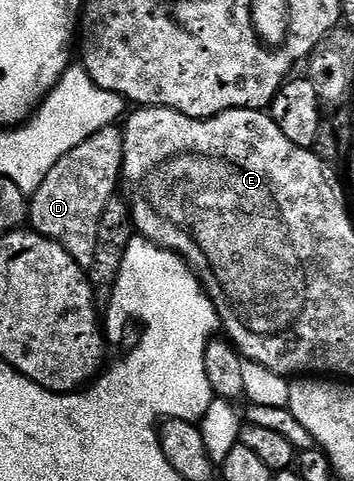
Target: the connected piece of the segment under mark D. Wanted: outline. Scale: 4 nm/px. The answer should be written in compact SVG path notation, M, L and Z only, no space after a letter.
M116 125L94 133L94 137L82 141L78 149L70 149L70 153L66 153L66 157L62 157L62 161L58 161L50 173L46 173L46 181L42 181L42 185L38 185L38 189L30 196L28 217L31 230L66 249L66 253L70 253L80 267L90 269L94 265L94 248L98 245L98 221L102 221L102 209L106 209L106 205L117 194L116 178L121 178L123 164L124 132Z

